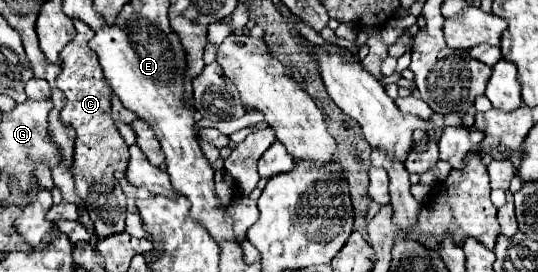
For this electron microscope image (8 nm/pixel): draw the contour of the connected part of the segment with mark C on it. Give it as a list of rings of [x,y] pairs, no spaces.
[[[75,20],[75,28],[75,40],[71,40],[61,52],[61,74],[57,78],[57,88],[67,96],[67,104],[61,110],[61,122],[75,128],[77,132],[75,162],[71,168],[75,178],[75,190],[79,198],[85,200],[87,212],[95,222],[95,232],[99,240],[103,240],[107,236],[125,232],[127,200],[113,174],[115,170],[127,170],[129,146],[125,144],[125,140],[115,128],[115,122],[111,120],[113,92],[103,82],[97,54],[87,46],[87,42],[93,38],[93,30],[81,20]]]

